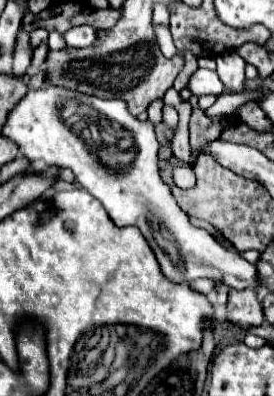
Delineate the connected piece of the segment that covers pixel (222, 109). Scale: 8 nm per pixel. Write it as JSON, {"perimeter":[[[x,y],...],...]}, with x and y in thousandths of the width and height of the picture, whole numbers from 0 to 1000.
{"perimeter":[[[880,232],[880,237],[821,237],[828,247],[792,247],[792,258],[755,273],[755,293],[836,293],[858,288],[872,278],[872,268],[887,268],[909,253],[938,253],[938,232]]]}

